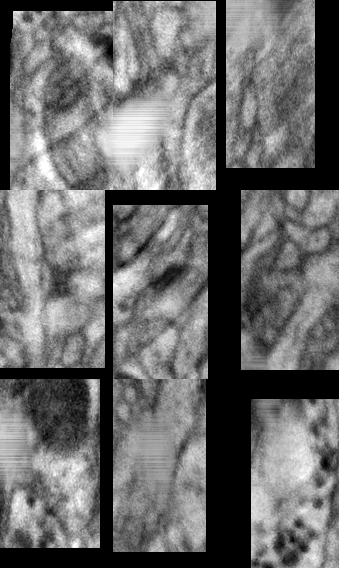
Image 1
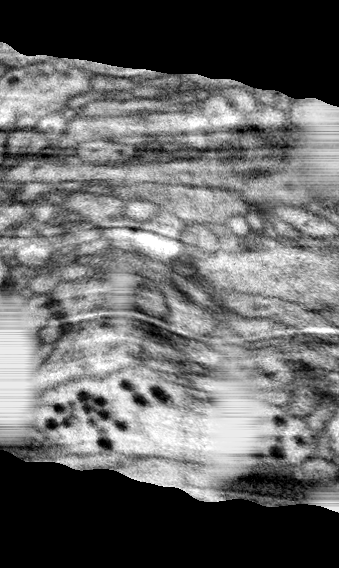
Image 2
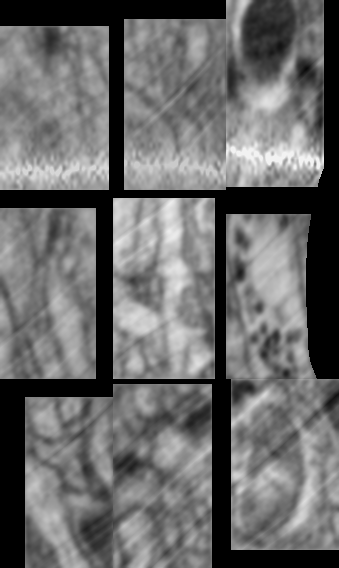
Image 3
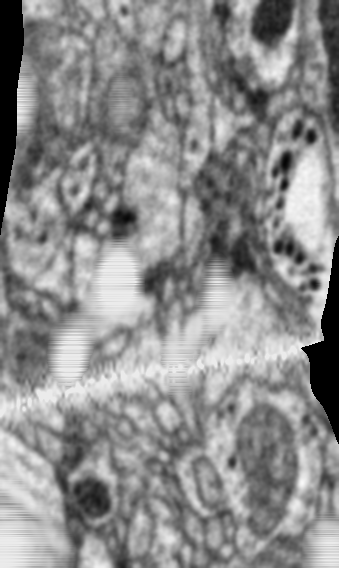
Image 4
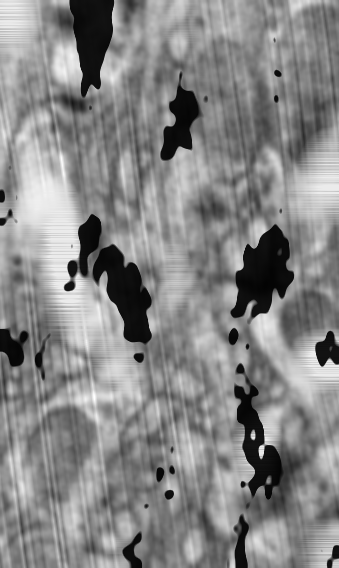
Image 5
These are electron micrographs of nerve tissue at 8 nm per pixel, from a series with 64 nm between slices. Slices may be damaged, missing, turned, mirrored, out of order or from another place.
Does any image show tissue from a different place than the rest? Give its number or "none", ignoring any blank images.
none

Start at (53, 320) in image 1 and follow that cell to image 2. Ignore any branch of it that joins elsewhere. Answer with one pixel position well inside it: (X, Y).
(158, 240)

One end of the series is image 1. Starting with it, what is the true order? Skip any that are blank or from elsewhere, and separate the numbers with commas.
1, 3, 2, 4, 5

